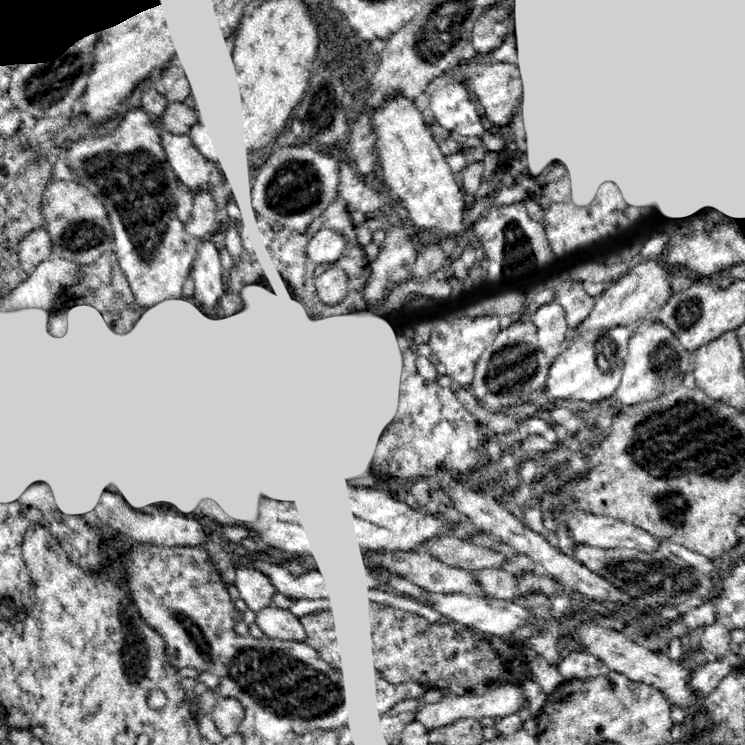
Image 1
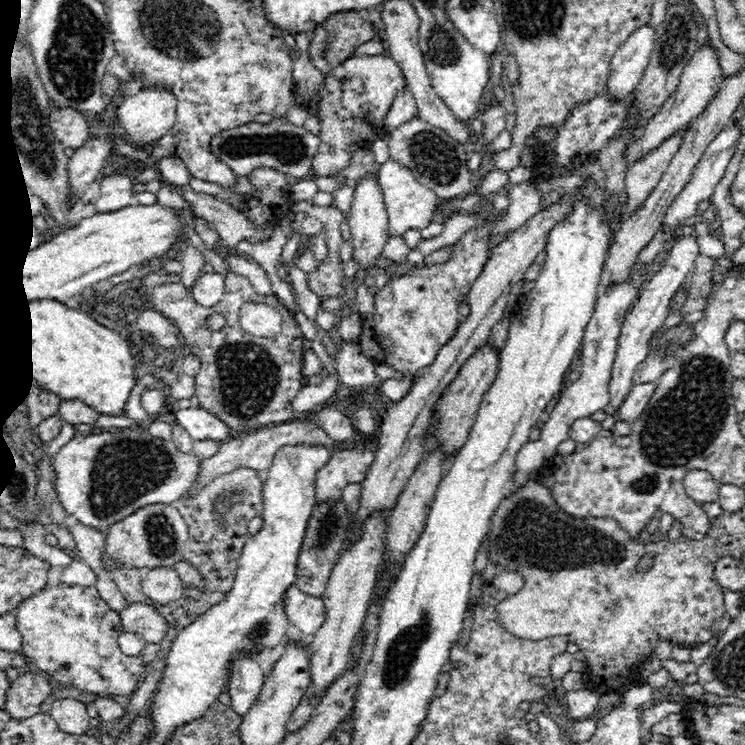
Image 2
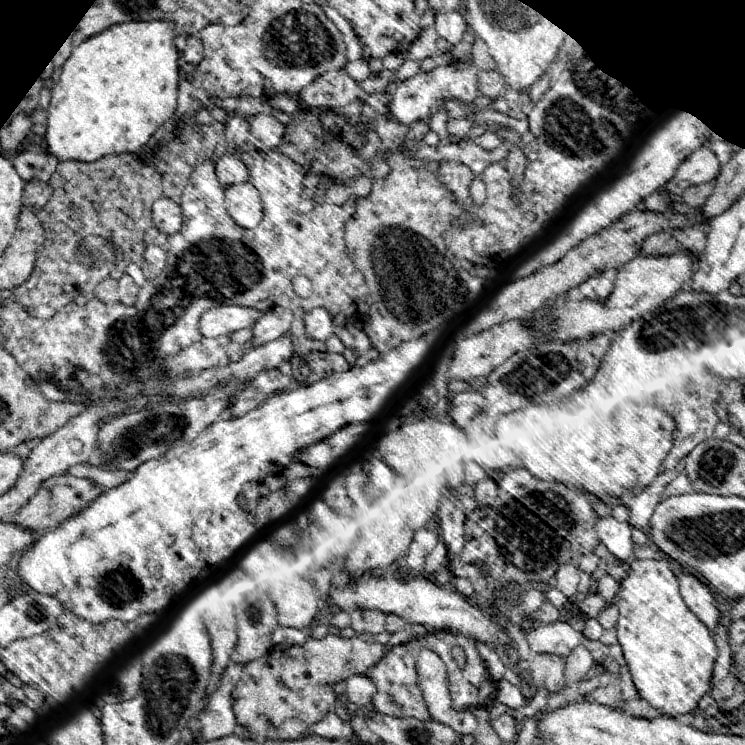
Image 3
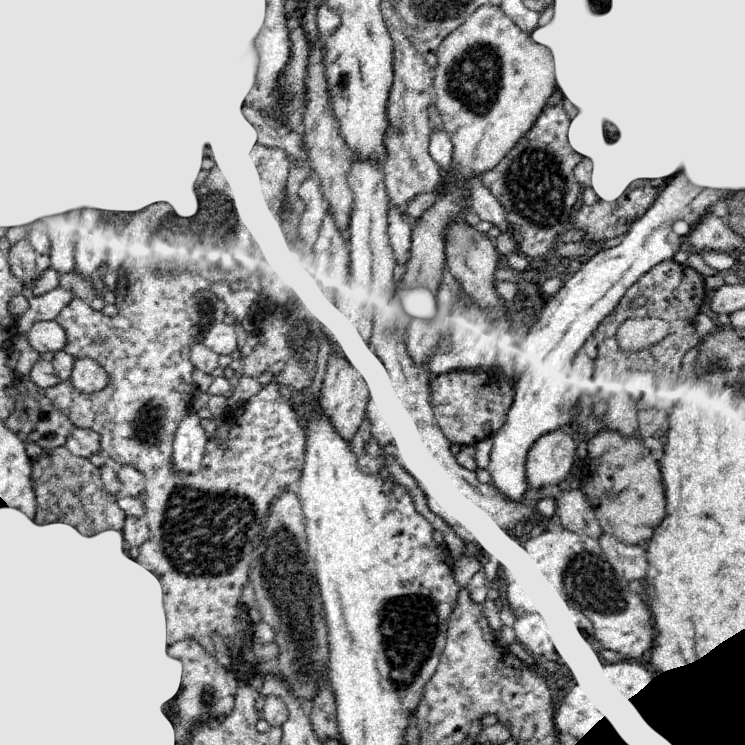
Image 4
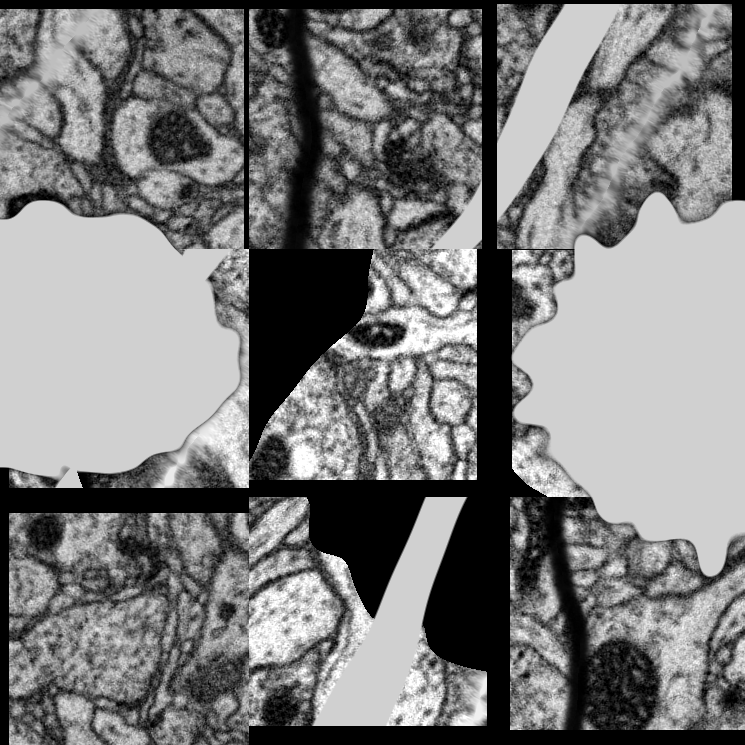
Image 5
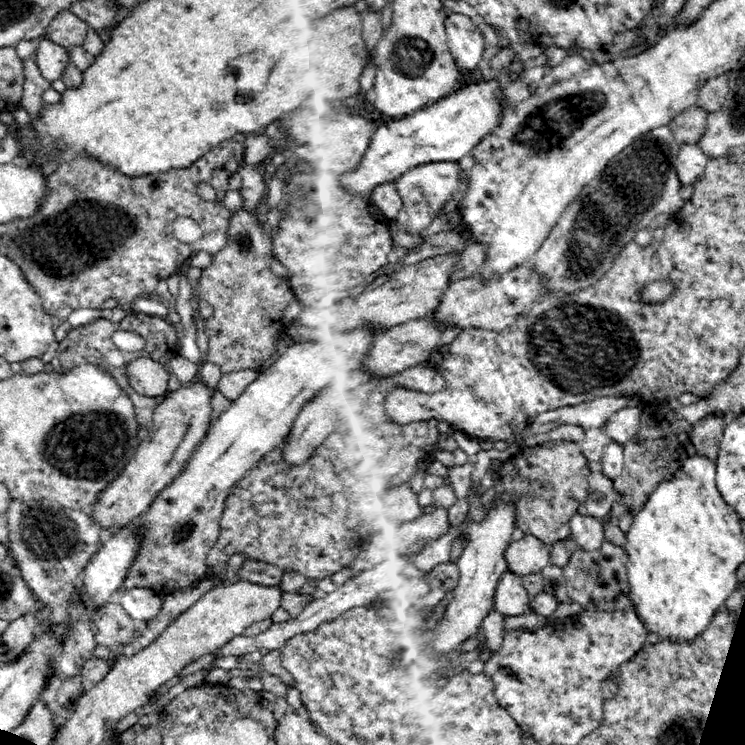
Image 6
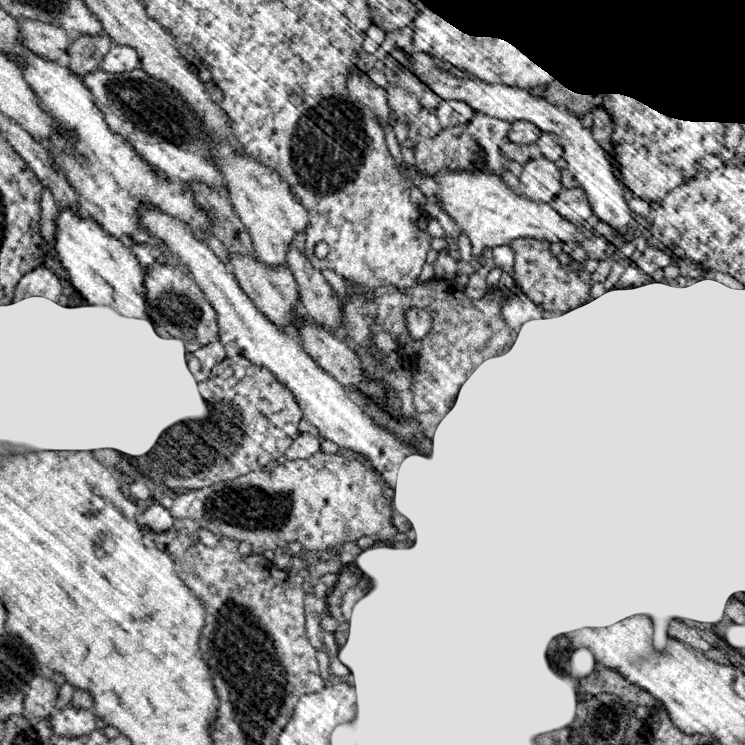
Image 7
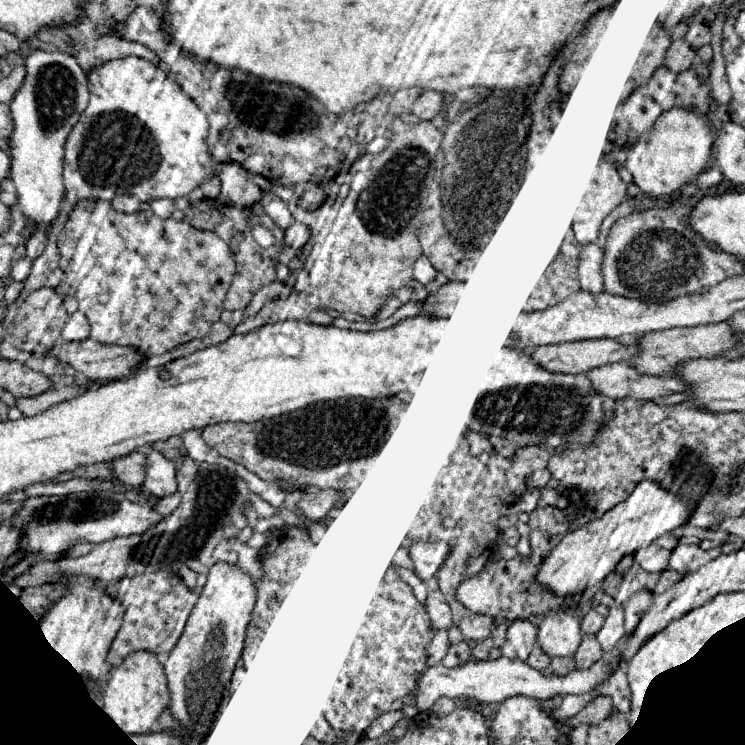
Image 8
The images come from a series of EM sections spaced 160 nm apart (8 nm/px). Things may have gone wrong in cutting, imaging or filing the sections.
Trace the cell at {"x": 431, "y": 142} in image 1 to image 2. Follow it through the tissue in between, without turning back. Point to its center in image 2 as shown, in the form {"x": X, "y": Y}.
{"x": 104, "y": 245}

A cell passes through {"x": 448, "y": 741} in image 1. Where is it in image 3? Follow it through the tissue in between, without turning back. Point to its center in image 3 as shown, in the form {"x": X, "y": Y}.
{"x": 214, "y": 260}

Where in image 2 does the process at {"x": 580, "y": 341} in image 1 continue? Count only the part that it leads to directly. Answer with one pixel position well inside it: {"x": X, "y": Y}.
{"x": 459, "y": 73}

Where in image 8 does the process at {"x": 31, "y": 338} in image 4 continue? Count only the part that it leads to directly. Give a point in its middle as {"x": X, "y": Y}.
{"x": 521, "y": 639}

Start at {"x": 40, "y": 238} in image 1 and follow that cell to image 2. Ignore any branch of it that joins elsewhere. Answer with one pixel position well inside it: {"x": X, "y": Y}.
{"x": 164, "y": 585}

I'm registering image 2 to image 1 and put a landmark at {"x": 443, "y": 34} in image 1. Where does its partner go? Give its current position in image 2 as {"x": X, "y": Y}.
{"x": 52, "y": 168}

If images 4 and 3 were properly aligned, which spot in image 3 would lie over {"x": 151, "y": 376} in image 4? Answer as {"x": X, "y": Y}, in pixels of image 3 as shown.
{"x": 263, "y": 257}

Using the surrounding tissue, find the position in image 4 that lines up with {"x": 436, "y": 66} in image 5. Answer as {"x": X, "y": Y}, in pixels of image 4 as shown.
{"x": 530, "y": 213}

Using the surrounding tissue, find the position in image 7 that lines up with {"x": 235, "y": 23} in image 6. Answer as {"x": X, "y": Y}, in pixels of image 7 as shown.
{"x": 17, "y": 534}

